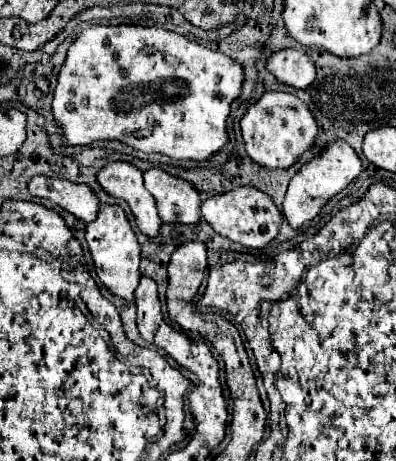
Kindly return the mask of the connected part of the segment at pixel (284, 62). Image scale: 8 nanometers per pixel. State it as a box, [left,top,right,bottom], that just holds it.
[266,50,316,88]

